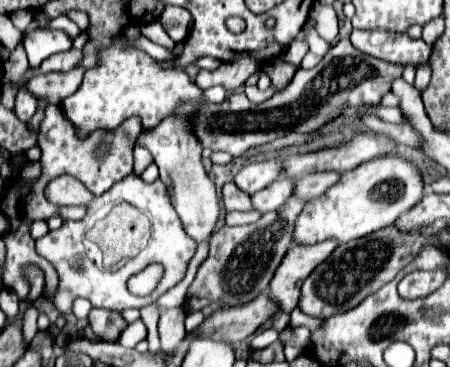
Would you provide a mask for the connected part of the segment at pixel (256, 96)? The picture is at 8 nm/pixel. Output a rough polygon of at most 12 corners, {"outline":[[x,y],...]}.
{"outline":[[257,86],[243,90],[251,102],[265,102],[275,90],[261,92]]}

